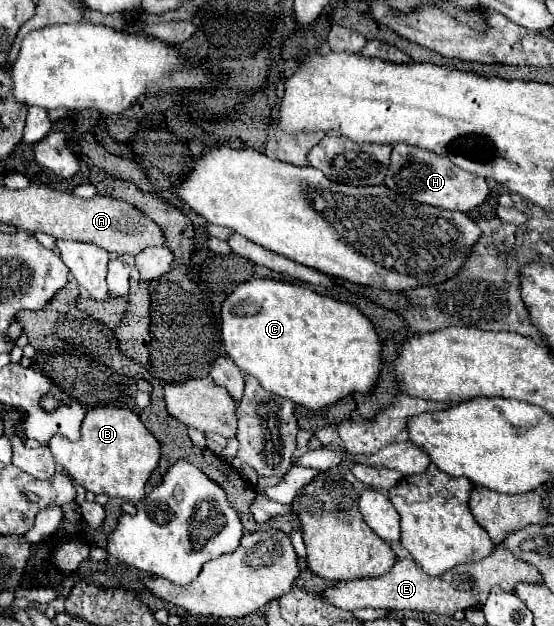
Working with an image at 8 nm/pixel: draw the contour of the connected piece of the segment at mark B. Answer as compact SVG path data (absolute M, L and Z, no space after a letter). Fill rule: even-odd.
M114 406L88 410L78 442L54 436L48 448L56 464L64 466L80 486L94 494L108 494L128 502L140 502L144 498L144 486L160 462L160 444L148 434L140 418L130 410Z

